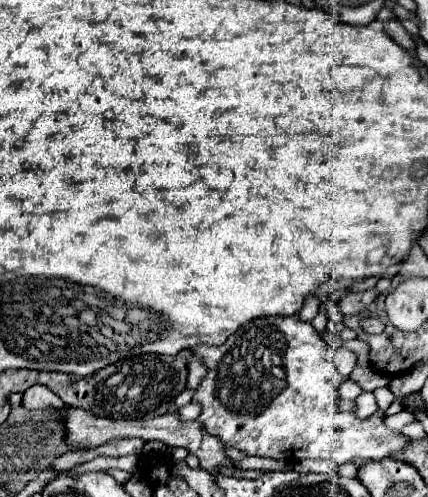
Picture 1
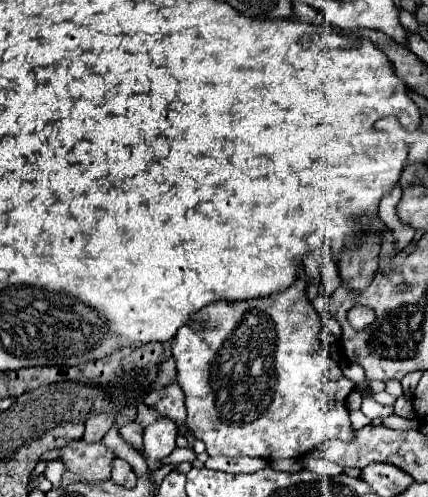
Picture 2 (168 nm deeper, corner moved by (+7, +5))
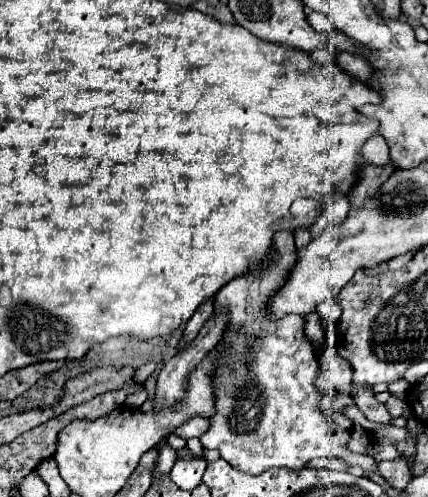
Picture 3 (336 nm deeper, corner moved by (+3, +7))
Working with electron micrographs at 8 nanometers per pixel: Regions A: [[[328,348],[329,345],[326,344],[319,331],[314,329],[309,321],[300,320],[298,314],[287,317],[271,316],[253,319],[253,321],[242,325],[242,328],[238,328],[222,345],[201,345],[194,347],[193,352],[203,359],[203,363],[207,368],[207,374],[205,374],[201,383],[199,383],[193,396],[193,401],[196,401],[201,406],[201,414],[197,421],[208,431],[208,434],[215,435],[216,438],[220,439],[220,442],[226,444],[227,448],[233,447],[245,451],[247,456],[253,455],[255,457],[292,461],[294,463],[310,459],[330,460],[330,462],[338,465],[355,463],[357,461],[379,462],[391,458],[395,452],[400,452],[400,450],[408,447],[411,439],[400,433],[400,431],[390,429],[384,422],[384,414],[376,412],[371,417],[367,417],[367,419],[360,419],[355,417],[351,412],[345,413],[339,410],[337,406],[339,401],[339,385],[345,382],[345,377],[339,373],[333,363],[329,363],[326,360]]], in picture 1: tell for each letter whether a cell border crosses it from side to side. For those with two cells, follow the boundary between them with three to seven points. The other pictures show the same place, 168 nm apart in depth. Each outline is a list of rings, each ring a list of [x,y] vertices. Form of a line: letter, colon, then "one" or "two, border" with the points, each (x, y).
A: one

